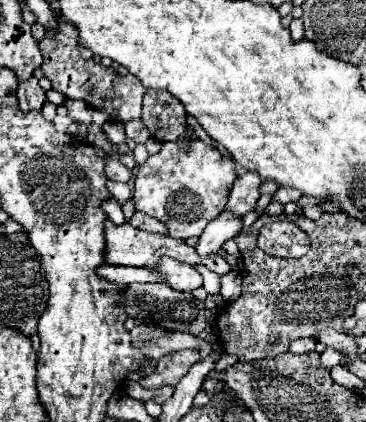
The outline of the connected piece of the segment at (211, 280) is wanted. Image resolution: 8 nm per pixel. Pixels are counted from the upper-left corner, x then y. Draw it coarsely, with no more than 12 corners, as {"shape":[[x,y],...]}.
{"shape":[[206,266],[194,268],[202,274],[206,292],[218,294],[218,274]]}

